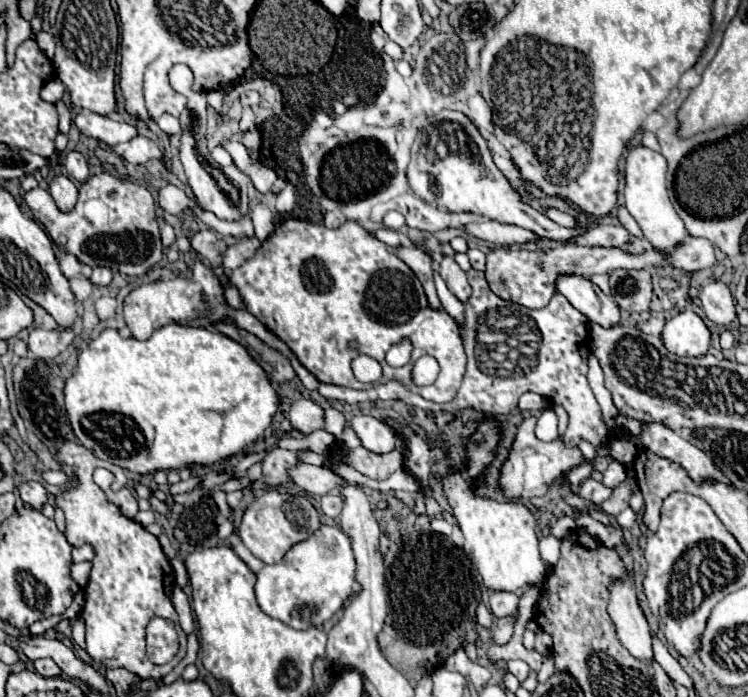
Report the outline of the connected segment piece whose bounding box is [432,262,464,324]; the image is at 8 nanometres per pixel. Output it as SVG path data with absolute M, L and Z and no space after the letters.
M432 262L432 266L434 266L434 282L436 282L438 298L440 298L442 306L444 306L444 310L446 310L450 316L454 316L454 318L462 324L462 322L464 322L464 304L462 304L452 292L448 292L444 280L438 276L438 264Z

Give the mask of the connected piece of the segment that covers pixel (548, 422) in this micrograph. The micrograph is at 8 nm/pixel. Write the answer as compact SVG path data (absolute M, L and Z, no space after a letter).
M546 408L540 418L538 418L538 426L536 426L536 436L542 442L550 442L558 436L558 416L554 414L552 408Z

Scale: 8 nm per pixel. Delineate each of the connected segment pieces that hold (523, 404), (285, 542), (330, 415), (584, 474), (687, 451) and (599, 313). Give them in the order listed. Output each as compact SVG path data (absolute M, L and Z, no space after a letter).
M526 392L522 394L520 402L518 402L518 408L524 410L524 412L530 412L530 410L544 410L548 406L548 402L540 396L540 394L534 394L534 392Z
M266 490L258 496L246 510L238 528L238 534L246 548L266 564L274 564L282 560L286 550L294 546L294 542L302 542L320 526L320 514L302 494L288 494L278 490Z
M334 408L326 410L326 426L324 428L328 432L332 432L334 436L340 436L344 430L344 424L346 424L346 420L344 420L344 414L340 410L334 410Z
M590 460L590 462L586 462L586 464L578 466L578 468L574 468L574 470L568 474L568 480L570 480L572 492L578 492L580 482L586 480L586 478L592 474L592 470L594 470L594 462L596 462L596 460Z
M644 424L644 426L646 426L646 434L640 434L644 448L648 448L660 458L680 464L688 472L692 482L702 484L706 480L712 480L732 486L732 482L714 466L714 462L700 448L680 438L674 430L662 424Z
M560 274L556 280L556 292L560 292L590 322L600 326L614 326L620 322L616 302L584 276Z

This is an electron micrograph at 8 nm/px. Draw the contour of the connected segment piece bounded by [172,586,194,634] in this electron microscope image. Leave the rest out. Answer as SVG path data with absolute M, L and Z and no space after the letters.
M176 586L172 592L172 604L180 616L180 626L186 634L194 632L194 620L192 620L192 610L190 610L190 602L186 598L186 594Z

